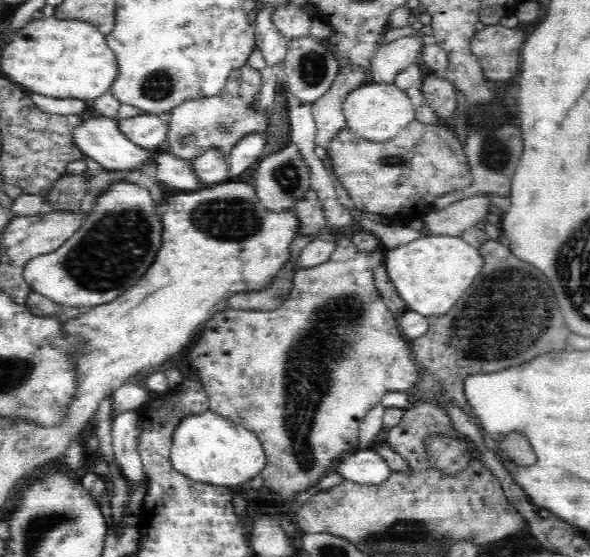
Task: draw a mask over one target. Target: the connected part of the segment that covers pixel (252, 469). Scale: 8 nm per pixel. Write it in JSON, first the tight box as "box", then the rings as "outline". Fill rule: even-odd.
{"box":[170,410,268,487],"outline":[[[210,410],[205,411],[204,414],[195,414],[183,419],[177,427],[176,433],[173,434],[170,460],[177,471],[190,477],[193,481],[225,487],[246,487],[247,481],[259,475],[268,465],[261,441],[257,439],[257,435],[253,431],[237,425],[226,417],[214,414]]]}

